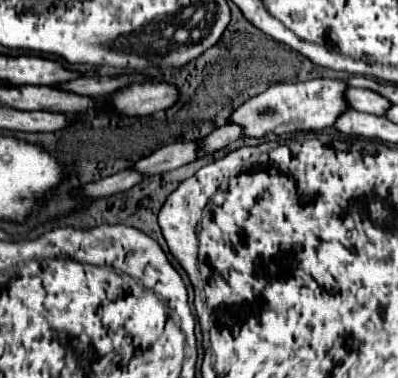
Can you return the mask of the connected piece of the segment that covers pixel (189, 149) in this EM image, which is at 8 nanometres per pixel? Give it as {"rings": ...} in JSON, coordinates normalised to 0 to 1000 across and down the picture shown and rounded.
{"rings":[[[445,376],[445,381],[425,381],[425,386],[389,397],[369,418],[354,418],[349,429],[334,434],[334,450],[374,471],[384,460],[410,460],[440,444],[455,444],[495,423],[495,407],[500,407],[495,376]]]}

